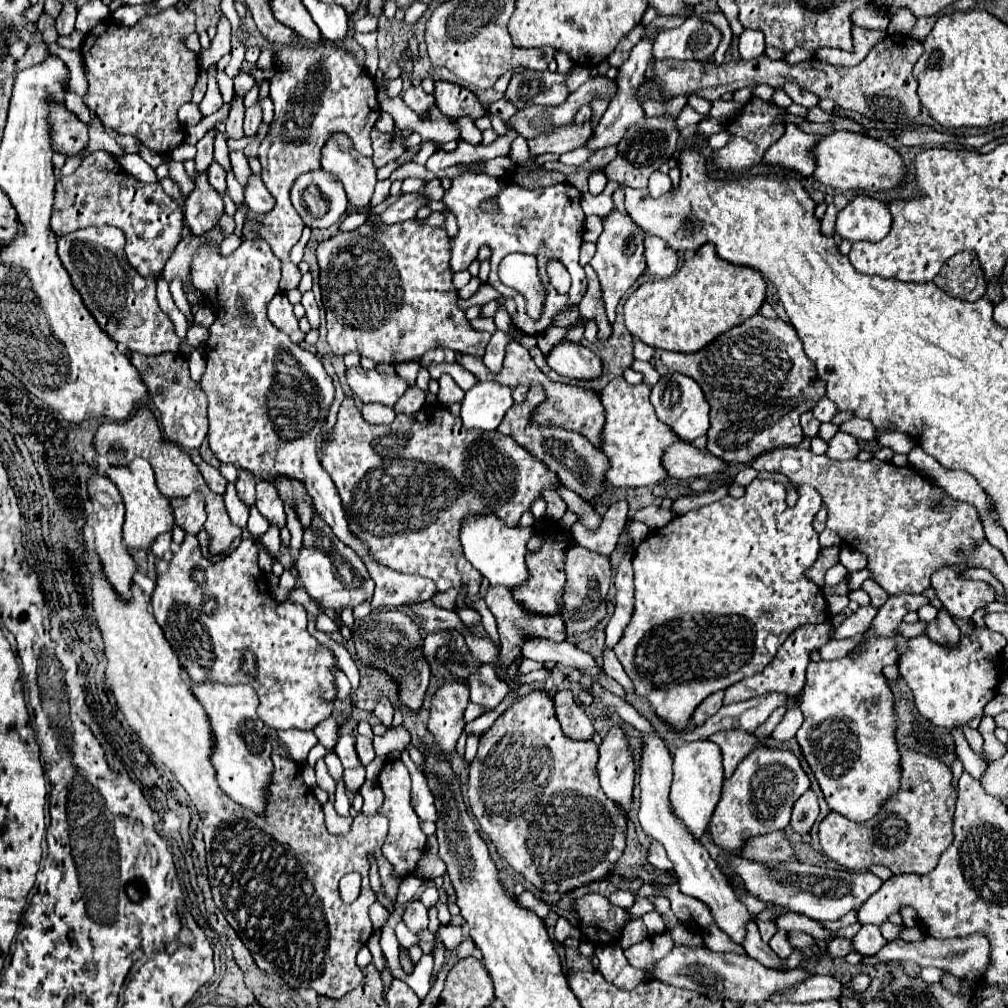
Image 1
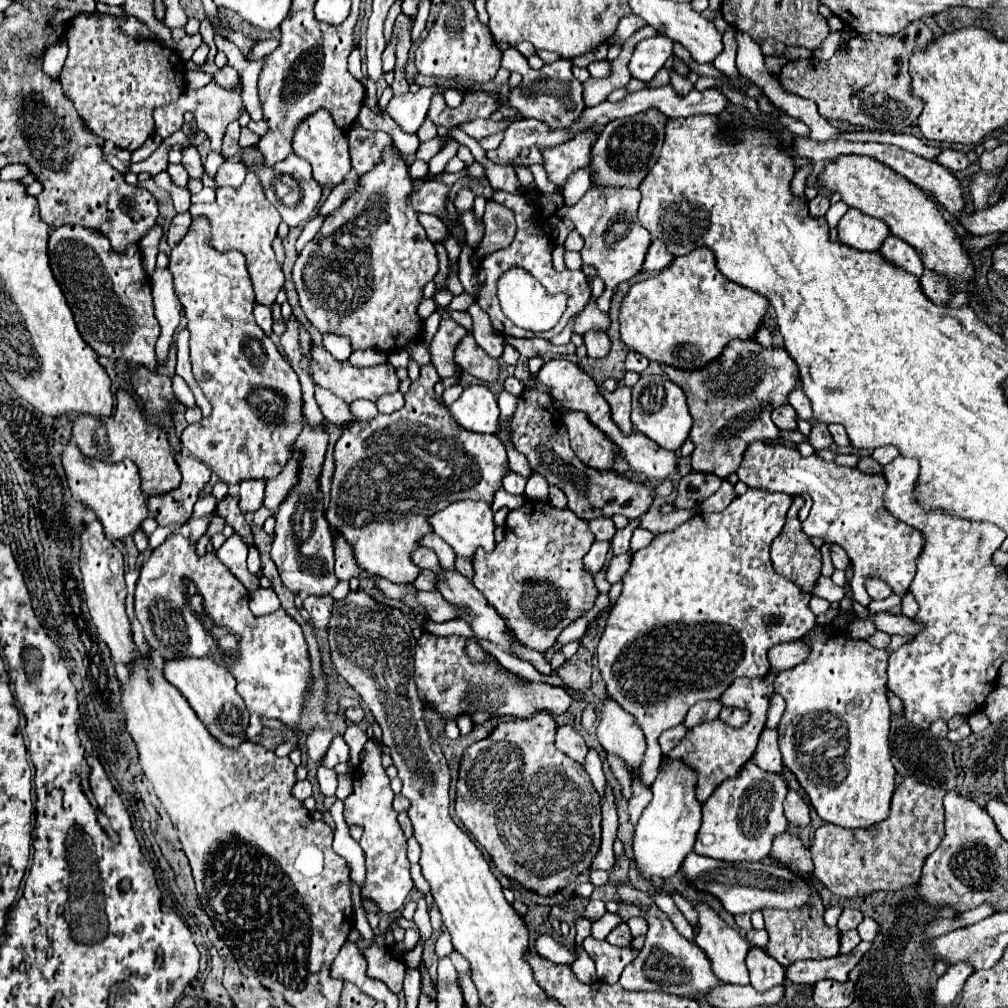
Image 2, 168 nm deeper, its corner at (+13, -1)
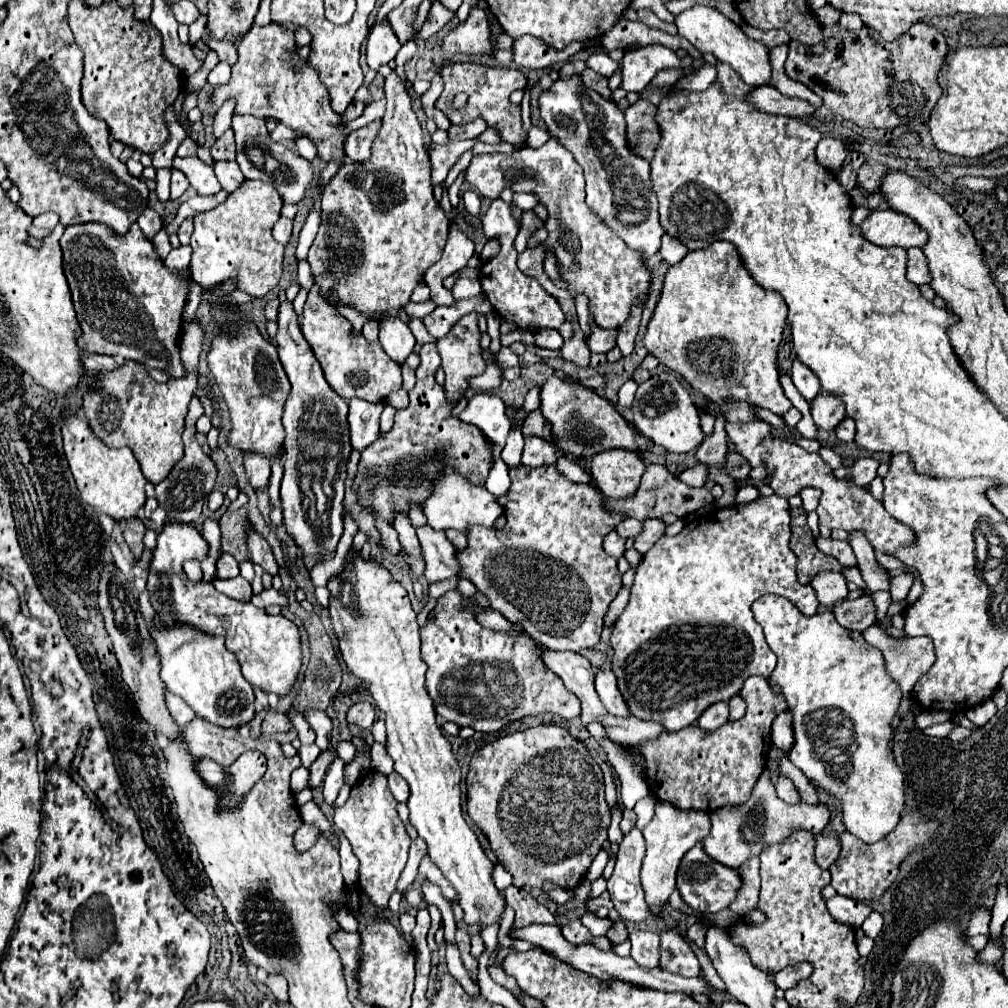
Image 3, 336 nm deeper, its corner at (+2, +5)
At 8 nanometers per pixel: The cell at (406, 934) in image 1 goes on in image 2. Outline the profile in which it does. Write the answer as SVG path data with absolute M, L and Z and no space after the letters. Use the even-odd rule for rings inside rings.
M420 964L418 967L421 976L422 976L422 986L421 986L421 991L424 992L425 994L428 994L431 998L436 997L436 987L435 984L432 982L431 977L426 969L426 967L423 964Z

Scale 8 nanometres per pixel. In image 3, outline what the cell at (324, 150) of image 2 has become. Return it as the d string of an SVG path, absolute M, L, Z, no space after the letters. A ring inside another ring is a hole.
M269 24L263 28L253 26L237 44L239 60L233 66L231 80L213 88L209 104L219 110L229 98L235 98L235 112L251 114L255 118L275 118L291 130L303 132L317 148L317 156L323 162L345 164L343 142L347 140L347 124L341 114L333 112L327 88L319 82L317 72L303 60L293 56L295 38L293 30L281 24Z

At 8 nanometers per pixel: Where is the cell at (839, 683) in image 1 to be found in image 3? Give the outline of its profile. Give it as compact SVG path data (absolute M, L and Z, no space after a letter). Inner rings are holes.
M763 596L753 604L755 620L763 626L769 648L777 654L777 666L769 680L779 684L787 706L795 718L793 732L795 744L791 748L789 760L819 788L823 788L831 798L839 800L843 806L845 828L867 844L885 838L899 822L903 800L903 774L895 764L893 756L893 718L899 708L901 690L885 672L883 656L877 648L863 640L861 632L841 628L833 612L815 614L811 618L803 616L795 604L779 596Z

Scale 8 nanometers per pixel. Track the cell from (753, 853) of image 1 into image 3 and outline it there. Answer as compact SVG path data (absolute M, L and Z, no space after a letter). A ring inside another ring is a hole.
M815 834L815 860L819 868L829 868L839 856L839 840L837 836Z

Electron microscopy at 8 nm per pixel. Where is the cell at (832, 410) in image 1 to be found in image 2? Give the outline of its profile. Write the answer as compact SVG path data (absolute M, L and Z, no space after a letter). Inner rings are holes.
M798 386L798 388L794 388L790 394L788 394L788 404L796 410L796 414L800 416L800 418L804 418L804 420L812 420L812 406L810 406L810 402L808 402L808 398L806 398L806 394L804 394L804 390Z

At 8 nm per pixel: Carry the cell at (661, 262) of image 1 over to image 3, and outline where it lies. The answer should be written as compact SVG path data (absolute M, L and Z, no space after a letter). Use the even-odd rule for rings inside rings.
M669 234L663 236L663 244L661 244L661 258L667 262L667 264L677 264L681 262L685 256L687 256L687 248L677 240L677 238L671 238Z

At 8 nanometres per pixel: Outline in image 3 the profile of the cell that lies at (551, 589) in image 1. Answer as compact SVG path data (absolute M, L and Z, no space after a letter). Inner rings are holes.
M555 464L553 466L545 466L545 468L529 468L529 466L519 466L519 468L513 468L509 470L511 474L511 488L505 496L499 498L499 502L503 504L505 508L505 518L507 518L507 524L503 530L495 530L495 528L483 528L483 526L473 526L467 540L469 540L469 546L465 552L459 552L459 562L461 562L461 576L463 578L469 578L479 592L483 592L487 598L489 598L489 604L491 608L503 612L503 616L507 616L507 620L519 624L535 642L543 644L545 648L551 648L551 650L571 650L571 652L579 652L579 650L585 650L585 648L593 648L597 642L599 642L599 636L601 636L601 630L603 630L603 616L607 612L607 606L611 604L611 600L617 596L617 592L621 590L621 574L617 570L617 559L605 554L601 542L603 538L611 532L623 520L623 516L613 516L609 512L603 510L603 498L595 492L593 486L589 484L577 484L577 482L571 482L567 478L563 478Z

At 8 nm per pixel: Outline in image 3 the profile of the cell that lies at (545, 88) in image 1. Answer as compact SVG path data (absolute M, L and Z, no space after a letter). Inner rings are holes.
M575 74L555 80L549 90L541 92L539 110L549 132L555 134L583 166L587 180L587 206L591 212L625 240L629 248L641 250L643 260L659 252L665 230L659 224L657 198L649 180L649 164L629 152L625 140L625 118L619 106L585 88L581 76Z

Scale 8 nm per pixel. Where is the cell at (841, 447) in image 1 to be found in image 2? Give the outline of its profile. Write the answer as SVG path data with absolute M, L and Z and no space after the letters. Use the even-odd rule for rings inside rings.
M812 424L812 432L808 436L810 444L814 446L814 450L820 450L820 448L830 448L832 446L832 436L828 432L828 426L826 424Z

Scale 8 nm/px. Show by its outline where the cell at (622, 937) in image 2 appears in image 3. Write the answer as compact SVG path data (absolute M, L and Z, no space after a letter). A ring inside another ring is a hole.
M615 922L615 926L611 928L611 932L607 932L607 938L613 942L613 944L621 944L623 940L629 938L629 932L627 932L627 926L625 922Z

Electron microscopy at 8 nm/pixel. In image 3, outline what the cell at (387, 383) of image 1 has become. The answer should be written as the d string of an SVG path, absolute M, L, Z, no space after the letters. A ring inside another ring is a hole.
M319 286L311 288L301 318L301 330L313 348L313 354L319 360L329 386L345 400L363 398L367 402L383 402L393 390L401 388L401 364L391 360L379 342L371 344L363 336L351 340L351 322L343 316L337 316L327 306L327 300L319 294Z

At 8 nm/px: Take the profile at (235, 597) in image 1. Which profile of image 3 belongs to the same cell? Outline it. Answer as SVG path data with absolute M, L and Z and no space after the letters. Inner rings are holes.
M165 524L163 532L157 536L157 548L153 552L153 560L149 564L149 600L157 612L157 620L161 626L187 624L203 634L223 636L225 646L237 656L243 676L249 684L263 690L265 694L287 696L297 682L303 652L301 652L301 634L299 628L287 620L285 616L269 616L265 610L255 608L251 602L235 600L225 594L219 594L211 582L201 580L201 586L209 590L195 590L187 574L183 572L183 562L189 558L203 562L209 556L209 544L201 536L201 532L189 524Z

